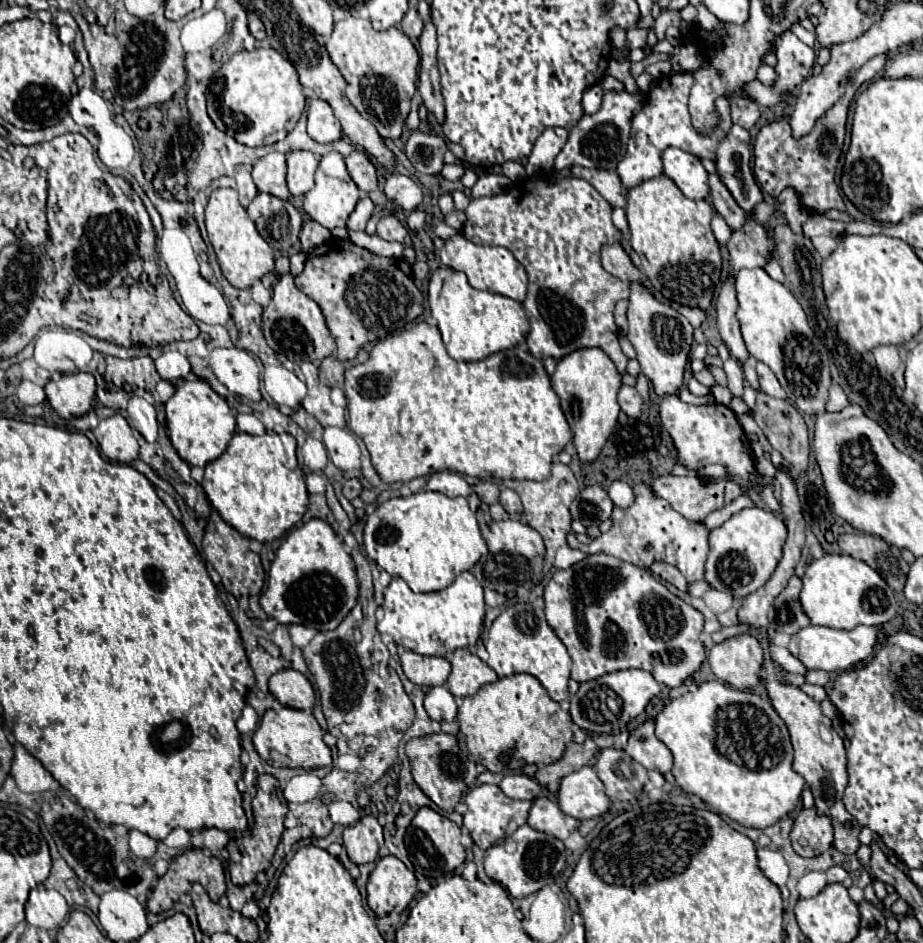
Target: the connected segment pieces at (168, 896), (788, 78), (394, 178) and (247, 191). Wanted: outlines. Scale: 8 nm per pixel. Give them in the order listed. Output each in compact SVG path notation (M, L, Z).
M188 849L188 851L180 853L178 857L174 857L174 859L170 861L170 867L168 867L166 875L162 875L162 877L158 879L156 887L154 887L152 893L150 893L150 899L148 899L148 903L146 903L148 911L152 911L152 913L168 911L168 909L178 901L180 895L190 893L190 887L192 887L192 883L196 883L196 881L206 889L206 893L210 895L212 901L218 901L218 899L224 895L224 891L226 891L226 877L224 877L224 867L222 867L220 859L216 859L216 857L206 857L200 849Z
M786 31L774 49L778 63L774 67L776 81L774 89L778 93L794 91L810 73L816 61L816 53L812 47L804 45L792 31Z
M392 173L386 179L384 193L390 201L394 201L404 211L414 211L422 203L422 189L414 183L414 179L400 173Z
M242 165L242 167L236 167L234 179L236 179L236 191L238 191L238 195L240 195L240 203L242 203L244 207L248 207L250 201L252 201L252 199L256 197L256 193L258 193L258 189L256 189L252 177L250 177L250 169L244 167L244 165Z

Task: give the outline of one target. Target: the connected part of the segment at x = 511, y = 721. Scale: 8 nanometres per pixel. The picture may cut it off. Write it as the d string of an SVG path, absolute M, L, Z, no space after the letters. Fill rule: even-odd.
M526 673L502 677L482 687L476 695L466 697L462 707L458 707L458 725L458 743L471 759L492 773L512 773L526 763L554 763L562 757L566 743L572 741L570 713L562 711L560 705L548 697L540 681Z

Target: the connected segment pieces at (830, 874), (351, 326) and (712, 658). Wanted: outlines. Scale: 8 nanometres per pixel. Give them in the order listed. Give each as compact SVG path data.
M834 865L826 871L826 877L828 877L828 883L842 883L848 877L848 871L840 865Z
M336 237L308 255L304 271L296 277L296 287L320 305L336 339L340 361L352 361L366 343L396 333L424 311L424 297L414 285L412 267L406 259L378 257L352 241Z
M742 633L716 643L708 651L708 661L714 675L724 683L734 689L752 689L760 681L762 645L754 635Z

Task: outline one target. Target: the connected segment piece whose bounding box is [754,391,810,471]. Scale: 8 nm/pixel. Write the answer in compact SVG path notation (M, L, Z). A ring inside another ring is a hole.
M760 391L758 399L756 399L756 407L754 407L754 419L756 419L758 427L764 431L770 445L784 457L784 461L796 471L806 471L808 455L810 455L810 439L808 439L808 427L806 427L802 415L788 401L774 399Z

